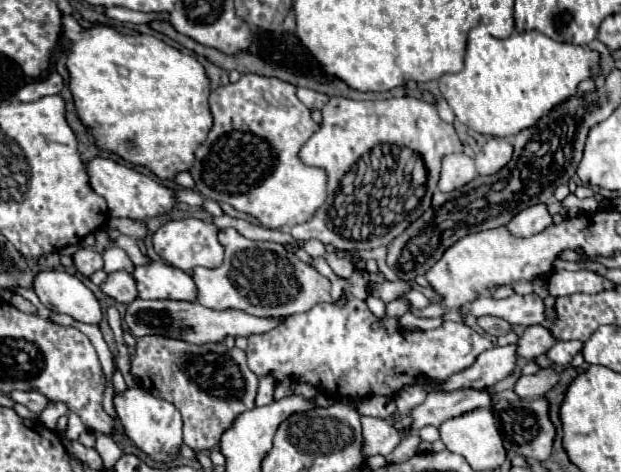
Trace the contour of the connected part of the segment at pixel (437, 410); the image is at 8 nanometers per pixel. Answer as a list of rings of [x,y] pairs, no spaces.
[[[464,389],[464,391],[452,391],[452,393],[432,393],[426,397],[424,403],[414,407],[410,411],[410,427],[408,433],[420,431],[426,425],[438,427],[444,419],[462,415],[464,411],[472,411],[476,407],[490,407],[492,403],[492,389],[488,391],[476,391],[476,389]]]

